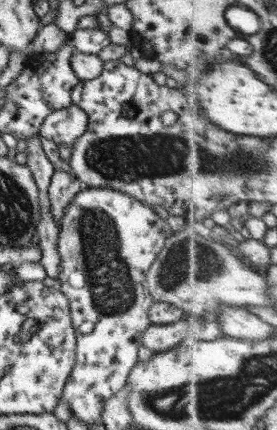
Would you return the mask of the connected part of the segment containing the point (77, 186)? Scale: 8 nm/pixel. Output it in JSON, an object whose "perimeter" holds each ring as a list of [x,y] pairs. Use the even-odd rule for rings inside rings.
{"perimeter":[[[56,171],[50,181],[48,200],[51,206],[51,216],[57,224],[61,224],[61,216],[65,208],[71,204],[73,198],[83,190],[83,184],[76,176],[71,176],[64,171]]]}

